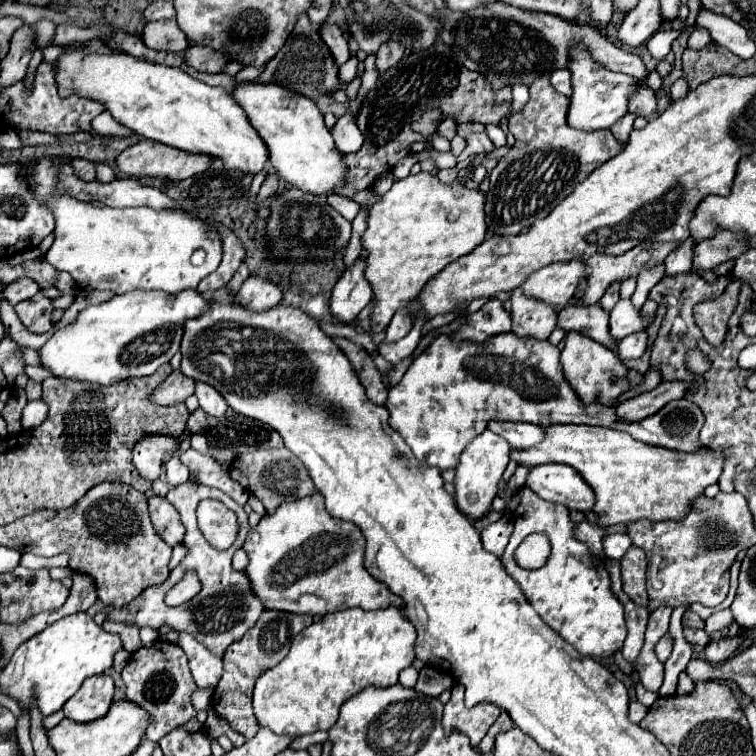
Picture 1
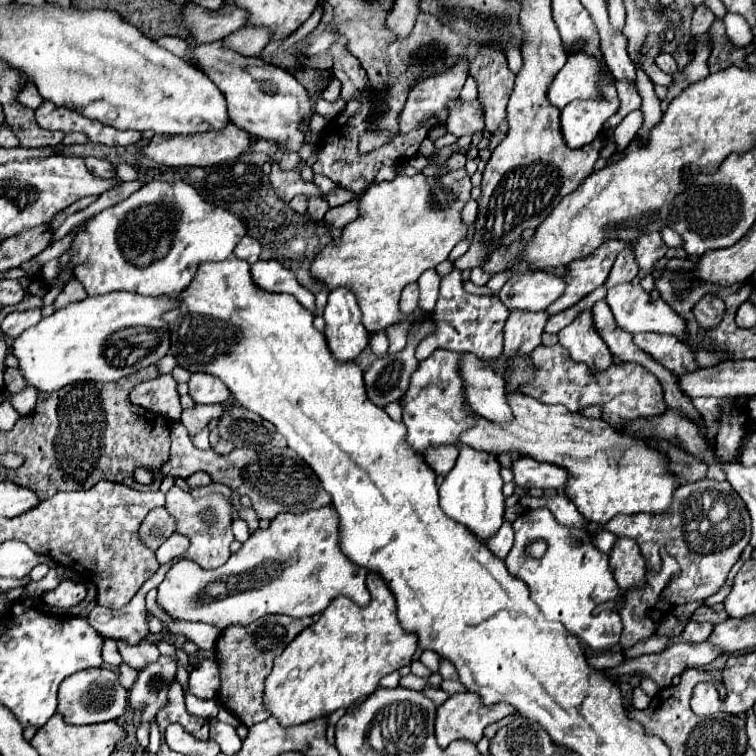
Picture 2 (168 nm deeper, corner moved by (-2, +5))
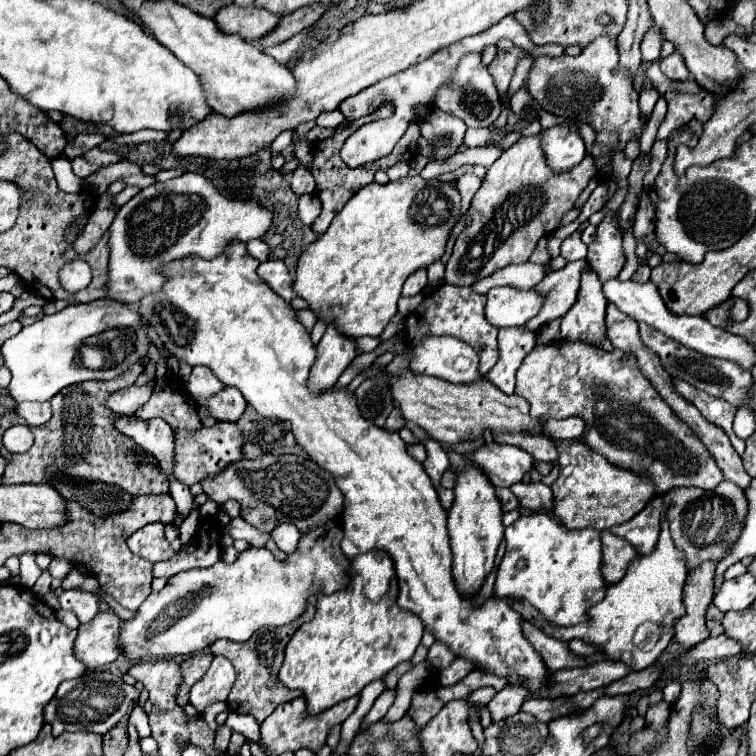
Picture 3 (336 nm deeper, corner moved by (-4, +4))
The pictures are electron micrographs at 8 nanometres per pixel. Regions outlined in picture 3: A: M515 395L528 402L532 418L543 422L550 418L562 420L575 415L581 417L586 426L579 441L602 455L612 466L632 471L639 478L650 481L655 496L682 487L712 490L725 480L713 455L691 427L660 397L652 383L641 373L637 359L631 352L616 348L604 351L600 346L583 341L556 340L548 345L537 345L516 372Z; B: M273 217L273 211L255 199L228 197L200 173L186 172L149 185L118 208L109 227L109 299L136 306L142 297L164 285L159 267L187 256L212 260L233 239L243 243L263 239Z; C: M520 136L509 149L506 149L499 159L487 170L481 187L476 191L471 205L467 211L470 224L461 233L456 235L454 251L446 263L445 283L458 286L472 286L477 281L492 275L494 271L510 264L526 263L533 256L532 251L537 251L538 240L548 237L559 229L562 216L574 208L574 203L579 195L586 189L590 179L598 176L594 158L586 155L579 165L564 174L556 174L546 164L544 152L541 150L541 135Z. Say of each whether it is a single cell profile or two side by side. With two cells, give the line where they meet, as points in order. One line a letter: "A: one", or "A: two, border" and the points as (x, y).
A: one
B: one
C: one

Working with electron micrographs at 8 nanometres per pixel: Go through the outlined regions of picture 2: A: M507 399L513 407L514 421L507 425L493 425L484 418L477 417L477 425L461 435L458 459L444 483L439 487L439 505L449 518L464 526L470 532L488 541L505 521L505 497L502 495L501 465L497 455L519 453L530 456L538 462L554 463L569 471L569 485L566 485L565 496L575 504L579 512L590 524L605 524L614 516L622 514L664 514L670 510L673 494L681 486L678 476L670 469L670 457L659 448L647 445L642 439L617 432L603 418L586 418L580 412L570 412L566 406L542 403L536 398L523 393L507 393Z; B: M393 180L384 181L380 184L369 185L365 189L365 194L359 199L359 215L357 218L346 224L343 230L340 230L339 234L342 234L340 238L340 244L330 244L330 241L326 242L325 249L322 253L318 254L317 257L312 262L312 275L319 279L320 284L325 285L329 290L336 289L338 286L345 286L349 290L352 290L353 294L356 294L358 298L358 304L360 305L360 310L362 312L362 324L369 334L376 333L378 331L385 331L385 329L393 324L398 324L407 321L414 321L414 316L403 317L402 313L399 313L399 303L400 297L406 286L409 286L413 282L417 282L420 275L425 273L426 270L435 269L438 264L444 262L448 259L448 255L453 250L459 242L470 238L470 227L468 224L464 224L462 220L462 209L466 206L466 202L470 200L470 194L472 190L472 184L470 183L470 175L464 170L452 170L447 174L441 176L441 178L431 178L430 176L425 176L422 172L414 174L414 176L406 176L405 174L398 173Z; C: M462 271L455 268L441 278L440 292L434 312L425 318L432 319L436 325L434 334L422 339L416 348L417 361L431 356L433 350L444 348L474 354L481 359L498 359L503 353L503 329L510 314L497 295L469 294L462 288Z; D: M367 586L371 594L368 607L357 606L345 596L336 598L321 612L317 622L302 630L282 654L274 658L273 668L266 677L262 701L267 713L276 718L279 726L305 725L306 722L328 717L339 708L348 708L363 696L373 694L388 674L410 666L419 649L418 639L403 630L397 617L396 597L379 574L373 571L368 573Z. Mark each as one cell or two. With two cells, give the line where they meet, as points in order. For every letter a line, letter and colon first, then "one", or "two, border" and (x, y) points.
A: two, border (461, 445), (470, 445), (475, 449), (489, 451), (496, 455)
B: one
C: one
D: one

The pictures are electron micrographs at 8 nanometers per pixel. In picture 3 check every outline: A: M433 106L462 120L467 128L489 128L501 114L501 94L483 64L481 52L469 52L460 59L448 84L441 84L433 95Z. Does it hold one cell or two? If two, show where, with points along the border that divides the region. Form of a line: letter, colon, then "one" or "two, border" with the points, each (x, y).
A: one

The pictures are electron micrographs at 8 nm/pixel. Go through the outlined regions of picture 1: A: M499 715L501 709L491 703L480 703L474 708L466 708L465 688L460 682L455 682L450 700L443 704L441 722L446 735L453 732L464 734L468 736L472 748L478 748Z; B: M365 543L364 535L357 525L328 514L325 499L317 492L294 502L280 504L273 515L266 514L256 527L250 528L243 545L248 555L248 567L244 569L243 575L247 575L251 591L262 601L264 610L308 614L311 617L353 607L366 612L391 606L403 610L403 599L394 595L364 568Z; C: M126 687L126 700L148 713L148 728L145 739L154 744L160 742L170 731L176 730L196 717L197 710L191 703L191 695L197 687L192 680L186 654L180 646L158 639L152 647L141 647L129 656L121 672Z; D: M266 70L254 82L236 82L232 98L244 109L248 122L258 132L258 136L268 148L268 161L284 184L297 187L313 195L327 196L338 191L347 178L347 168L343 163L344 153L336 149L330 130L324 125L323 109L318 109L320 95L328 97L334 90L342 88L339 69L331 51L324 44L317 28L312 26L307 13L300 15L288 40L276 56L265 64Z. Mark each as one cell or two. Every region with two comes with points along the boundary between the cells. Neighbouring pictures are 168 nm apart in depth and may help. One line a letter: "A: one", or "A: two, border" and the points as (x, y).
A: one
B: one
C: one
D: two, border (254, 82), (275, 82), (291, 90), (303, 93), (317, 102)

